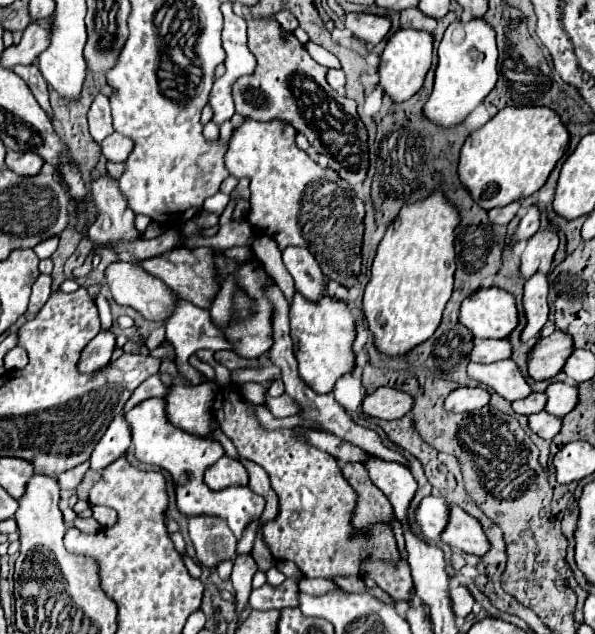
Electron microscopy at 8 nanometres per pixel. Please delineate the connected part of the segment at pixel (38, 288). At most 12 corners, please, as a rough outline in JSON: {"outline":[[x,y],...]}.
{"outline":[[40,275],[32,287],[28,315],[36,315],[50,297],[50,275]]}

